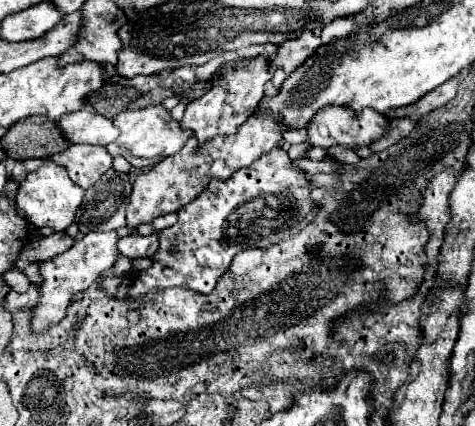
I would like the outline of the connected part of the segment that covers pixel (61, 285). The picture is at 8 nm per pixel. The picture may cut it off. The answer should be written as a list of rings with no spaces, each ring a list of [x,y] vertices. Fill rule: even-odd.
[[[114,230],[112,232],[88,232],[82,240],[76,240],[74,246],[70,250],[66,250],[64,254],[58,254],[52,260],[40,262],[40,276],[42,276],[42,284],[38,286],[40,298],[36,300],[34,316],[32,316],[32,330],[36,334],[42,334],[48,328],[56,326],[66,316],[70,298],[76,292],[86,290],[92,282],[96,282],[100,278],[100,274],[104,270],[114,266],[114,262],[118,258],[116,242],[118,242],[118,236]]]

